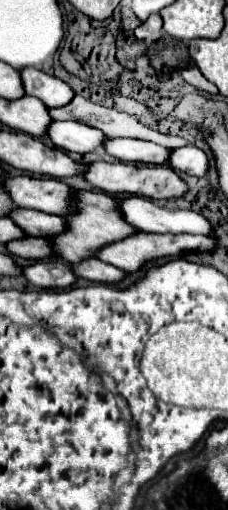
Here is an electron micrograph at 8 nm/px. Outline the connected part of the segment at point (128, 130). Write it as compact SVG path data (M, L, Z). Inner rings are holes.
M76 95L66 107L50 109L50 113L54 115L54 121L78 121L78 123L102 129L110 137L144 139L144 141L152 141L152 143L158 143L158 145L164 145L170 149L190 145L184 137L164 135L164 133L158 133L154 129L148 129L134 115L96 105L80 95Z

